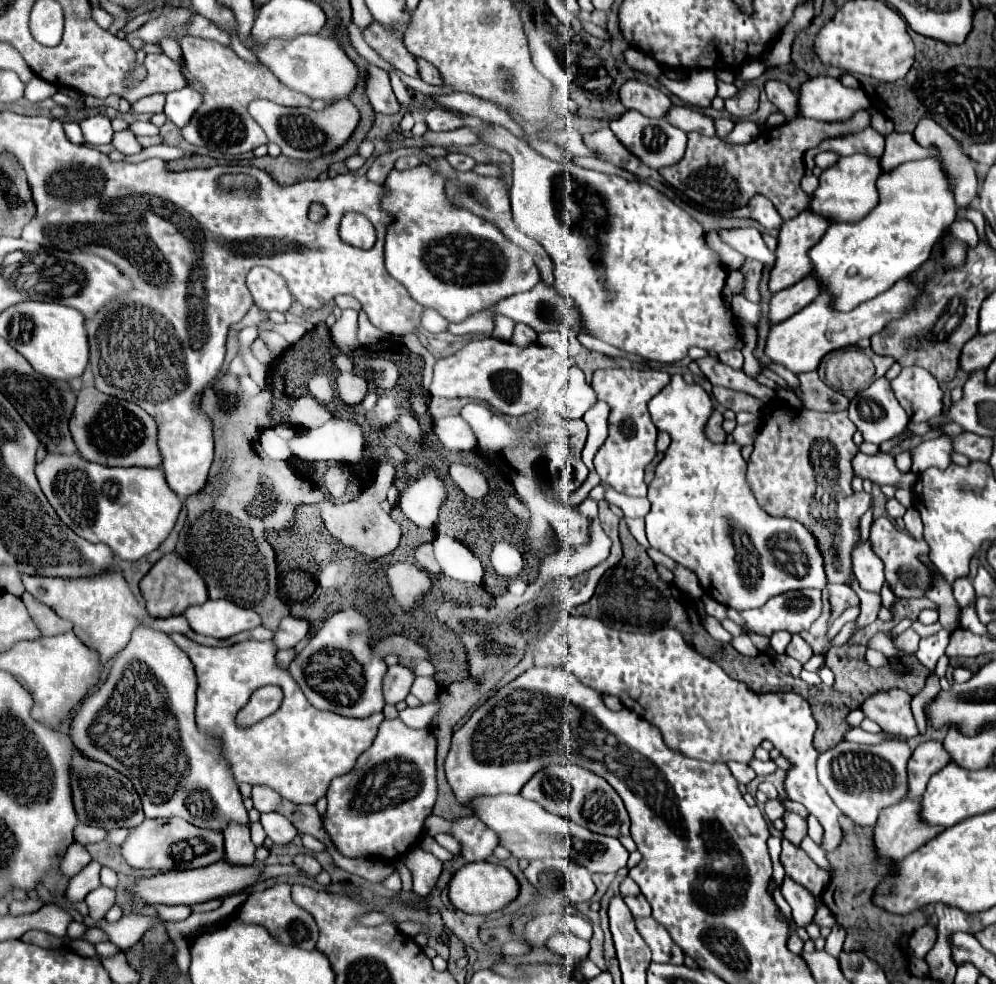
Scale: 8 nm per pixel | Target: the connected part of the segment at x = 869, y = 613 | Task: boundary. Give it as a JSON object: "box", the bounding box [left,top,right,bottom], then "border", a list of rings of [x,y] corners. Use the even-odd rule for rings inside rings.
{"box":[851,573,883,627],"border":[[[853,573],[851,575],[851,585],[853,585],[855,593],[857,593],[859,599],[861,599],[861,615],[859,615],[857,623],[859,623],[859,627],[867,627],[869,623],[873,623],[873,621],[877,619],[877,615],[879,615],[879,611],[881,611],[881,607],[883,607],[881,595],[879,595],[879,593],[863,591],[863,589],[859,587],[859,582]]]}

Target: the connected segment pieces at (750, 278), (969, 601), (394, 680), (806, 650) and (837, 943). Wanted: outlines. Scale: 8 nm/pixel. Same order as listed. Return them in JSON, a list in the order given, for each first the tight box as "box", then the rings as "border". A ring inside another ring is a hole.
[{"box":[741,259,763,303],"border":[[[747,259],[741,271],[745,273],[745,297],[753,303],[759,303],[761,301],[759,281],[761,281],[761,275],[763,275],[763,265],[759,261]]]},{"box":[953,577,975,609],"border":[[[963,577],[963,579],[957,579],[955,583],[953,583],[953,595],[955,595],[955,601],[957,601],[957,605],[963,609],[963,607],[971,607],[971,605],[975,605],[975,589],[973,589],[973,585],[971,585],[971,581],[967,579],[967,577]]]},{"box":[383,665,415,705],"border":[[[403,665],[389,667],[389,671],[385,675],[385,681],[383,681],[385,701],[391,703],[391,705],[403,701],[409,695],[409,689],[411,689],[413,681],[415,681],[415,675],[413,675],[411,669],[407,669]]]},{"box":[787,635,813,665],"border":[[[793,635],[793,641],[787,647],[787,655],[797,659],[801,665],[805,665],[813,657],[813,649],[803,641],[801,635]]]},{"box":[825,929,845,957],"border":[[[831,929],[831,935],[827,937],[825,951],[833,957],[839,957],[839,953],[843,951],[843,943],[845,943],[845,929]]]}]

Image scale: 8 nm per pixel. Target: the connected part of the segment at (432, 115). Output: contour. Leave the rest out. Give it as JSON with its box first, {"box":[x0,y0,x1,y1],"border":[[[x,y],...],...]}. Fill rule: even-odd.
{"box":[423,107,465,131],"border":[[[443,107],[429,109],[423,119],[425,119],[429,131],[453,131],[453,129],[465,125],[465,121],[459,113],[453,113],[453,111],[443,109]]]}

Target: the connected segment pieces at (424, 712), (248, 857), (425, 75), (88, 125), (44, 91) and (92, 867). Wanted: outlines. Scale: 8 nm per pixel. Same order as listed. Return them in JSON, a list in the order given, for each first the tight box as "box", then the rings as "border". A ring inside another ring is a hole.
[{"box":[399,695,439,729],"border":[[[439,695],[431,703],[425,703],[415,709],[407,707],[399,711],[399,719],[411,729],[427,729],[429,721],[433,721],[433,717],[437,715],[437,709],[439,709]]]},{"box":[225,821,255,865],"border":[[[235,821],[229,823],[225,833],[225,859],[235,865],[251,865],[255,863],[255,845],[249,835],[249,823],[237,825]]]},{"box":[415,57,443,85],"border":[[[415,57],[415,61],[417,61],[419,77],[421,77],[425,83],[429,83],[429,85],[441,85],[441,83],[443,83],[439,71],[437,71],[433,65],[429,65],[425,59],[419,59],[419,57]]]},{"box":[81,115,113,145],"border":[[[95,115],[95,117],[87,117],[81,123],[83,135],[85,135],[85,143],[89,145],[101,145],[101,143],[111,143],[113,139],[113,127],[109,117],[105,115]]]},{"box":[25,77,57,103],"border":[[[35,77],[33,81],[29,81],[25,85],[25,97],[31,103],[37,103],[37,101],[43,101],[43,99],[51,97],[55,91],[57,91],[57,87],[49,85],[49,81],[41,81],[41,77]]]},{"box":[67,861,101,901],"border":[[[91,861],[81,873],[77,873],[69,885],[67,885],[67,899],[69,901],[83,901],[87,893],[91,893],[93,889],[97,889],[101,885],[99,881],[99,871],[101,871],[101,865],[97,861]]]}]

